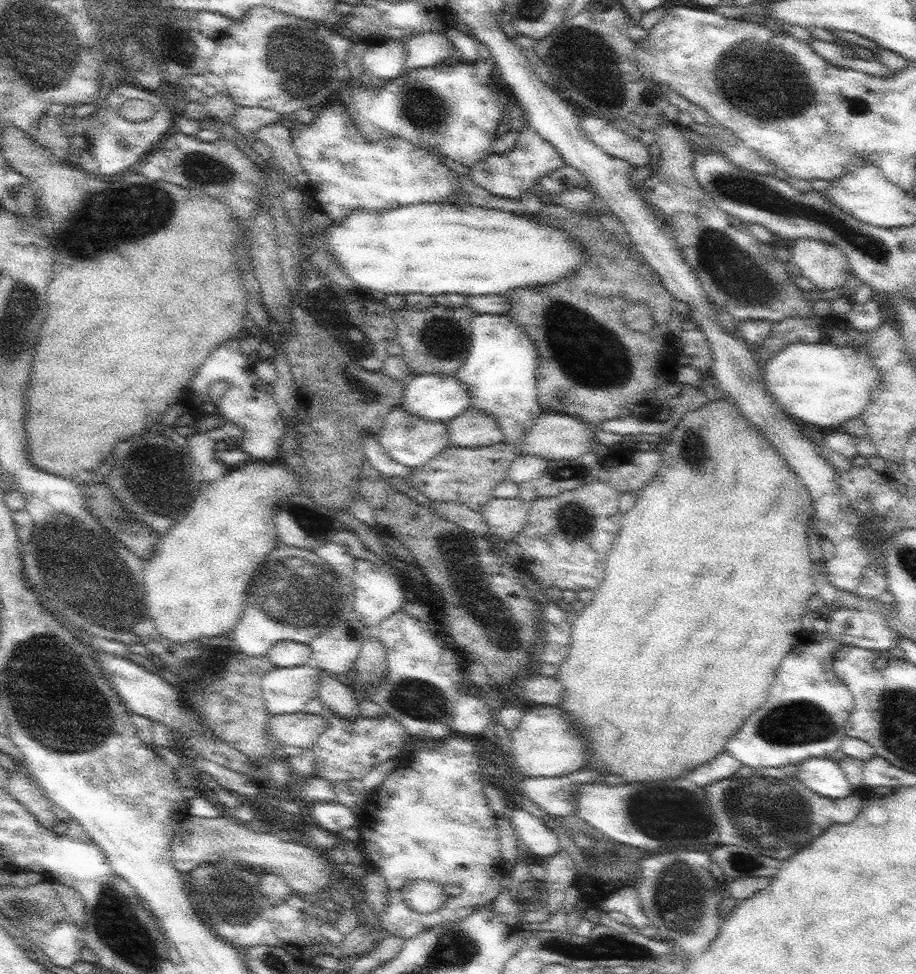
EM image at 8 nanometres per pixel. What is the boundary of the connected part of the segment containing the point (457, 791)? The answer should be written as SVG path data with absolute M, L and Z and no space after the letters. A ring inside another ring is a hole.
M454 733L435 741L432 748L406 754L378 790L368 796L358 813L358 849L366 866L376 867L386 877L388 887L388 904L385 912L379 915L379 921L387 933L404 937L405 942L423 930L465 919L484 905L493 905L501 891L503 876L508 871L501 855L497 816L484 793L486 778L480 771L482 756L476 752L478 748L474 744L476 740ZM408 881L436 881L442 886L456 884L462 887L462 893L449 897L438 910L422 914L411 909L404 900L401 890Z

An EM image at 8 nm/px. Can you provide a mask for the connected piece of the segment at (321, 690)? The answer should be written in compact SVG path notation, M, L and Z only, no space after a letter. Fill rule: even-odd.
M321 670L317 696L334 714L348 720L360 718L361 713L358 710L358 702L355 696L356 690L332 676L333 673L328 670Z

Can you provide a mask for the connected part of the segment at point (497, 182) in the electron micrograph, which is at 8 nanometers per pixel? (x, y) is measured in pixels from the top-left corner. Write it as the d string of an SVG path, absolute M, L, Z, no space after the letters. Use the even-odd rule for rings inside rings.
M526 124L519 132L516 145L512 150L504 154L493 153L474 166L470 166L470 177L476 185L485 188L493 195L520 199L532 190L532 185L536 184L545 174L559 169L564 163L564 159L556 151L556 147L550 142L544 141L533 126Z

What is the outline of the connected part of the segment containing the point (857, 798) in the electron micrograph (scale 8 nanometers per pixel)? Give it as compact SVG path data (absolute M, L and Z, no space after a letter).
M742 765L733 777L713 782L705 787L712 805L713 813L717 818L717 830L720 842L724 845L740 845L746 848L760 848L766 856L784 861L802 850L804 846L810 846L810 842L820 837L828 828L839 824L852 822L857 817L862 806L862 796L859 794L833 799L822 796L818 792L810 790L801 780L788 775L781 767L766 767L762 770L754 770Z

